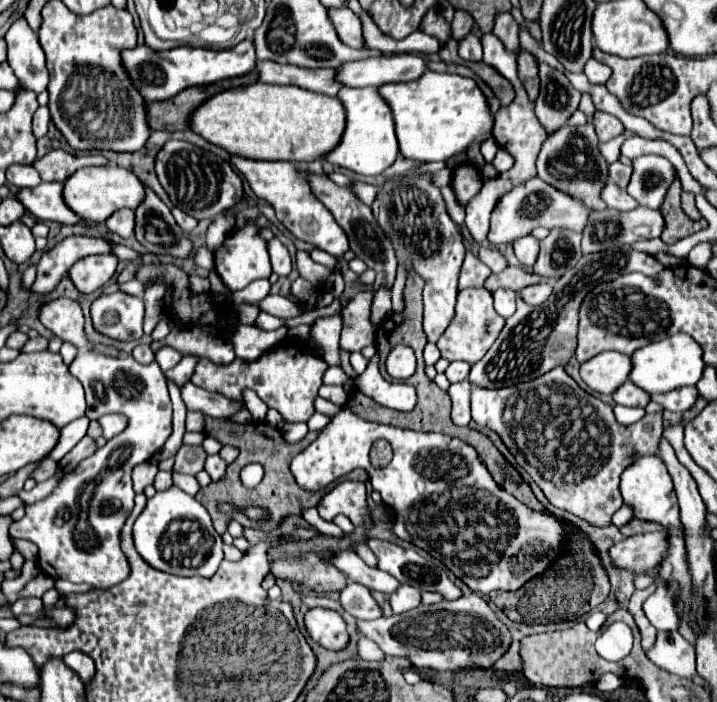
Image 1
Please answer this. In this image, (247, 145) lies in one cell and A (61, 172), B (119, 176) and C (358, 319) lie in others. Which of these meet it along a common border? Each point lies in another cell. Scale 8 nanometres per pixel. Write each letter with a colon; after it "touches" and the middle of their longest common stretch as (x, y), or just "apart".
A: apart
B: apart
C: apart

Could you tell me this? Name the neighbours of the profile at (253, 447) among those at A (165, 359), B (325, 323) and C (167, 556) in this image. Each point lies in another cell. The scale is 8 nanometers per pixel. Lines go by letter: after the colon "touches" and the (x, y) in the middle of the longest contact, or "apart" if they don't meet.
A: apart
B: apart
C: touches (209, 515)

